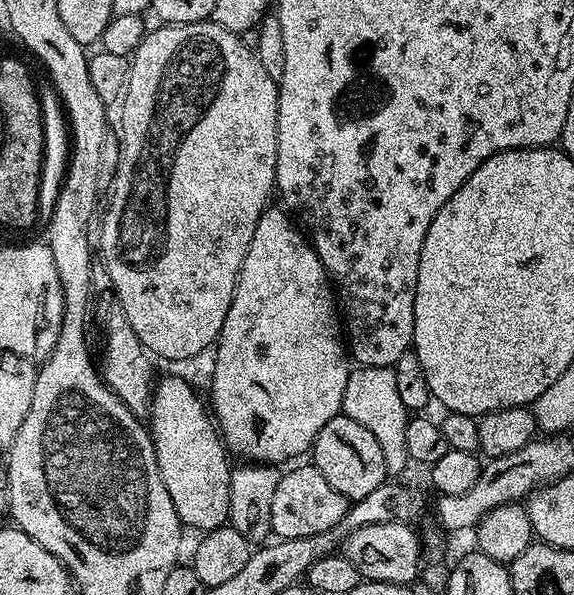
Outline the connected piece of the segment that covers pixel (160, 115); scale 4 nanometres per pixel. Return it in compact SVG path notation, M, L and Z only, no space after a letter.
M203 22L201 24L162 24L158 29L147 31L146 37L140 42L140 46L135 50L134 55L129 57L130 73L128 74L128 82L126 83L126 94L120 101L120 109L122 108L122 117L119 118L119 128L116 136L121 143L119 150L118 165L115 168L110 184L110 201L105 201L104 211L101 213L102 225L96 228L96 252L100 257L103 266L107 268L110 277L109 287L116 295L117 300L124 308L124 314L128 316L128 322L131 323L132 330L135 331L136 338L142 343L143 347L150 354L153 354L159 360L190 360L193 356L198 356L206 347L209 349L211 345L217 341L220 330L224 326L224 318L228 314L228 306L232 306L232 298L236 290L236 282L240 274L240 266L244 266L244 254L248 254L248 246L252 242L252 234L256 234L256 222L260 222L263 212L266 211L271 203L270 192L275 191L276 181L276 158L278 157L278 81L271 78L268 70L264 70L264 66L258 60L256 52L248 49L243 45L239 33L224 30L218 24L213 22Z

